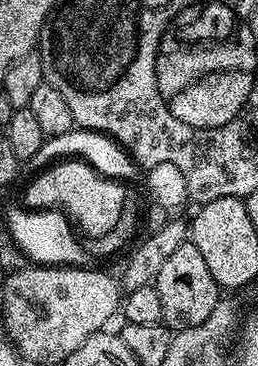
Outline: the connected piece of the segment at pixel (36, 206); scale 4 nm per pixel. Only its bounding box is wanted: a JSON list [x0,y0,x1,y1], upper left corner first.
[26,160,129,238]

